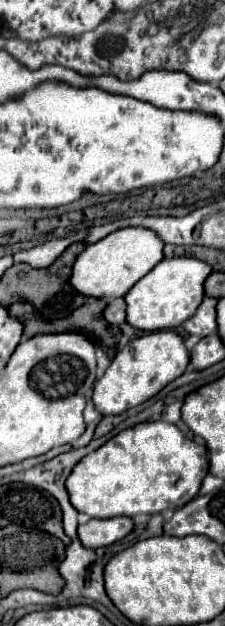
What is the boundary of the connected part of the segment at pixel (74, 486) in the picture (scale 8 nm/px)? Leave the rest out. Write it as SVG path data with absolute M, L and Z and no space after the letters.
M164 420L142 422L128 430L122 430L110 438L96 452L90 452L82 462L78 462L66 480L70 502L78 512L88 514L90 518L114 518L114 516L136 516L136 514L160 514L162 510L176 508L184 502L190 502L200 490L204 476L208 474L206 448L190 438L184 432Z

